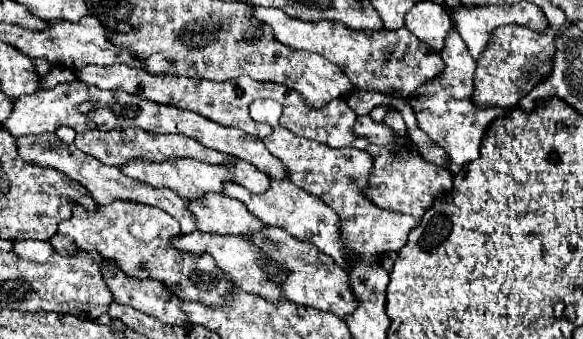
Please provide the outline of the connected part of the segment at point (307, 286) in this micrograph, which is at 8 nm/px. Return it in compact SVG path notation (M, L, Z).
M266 227L262 233L252 237L252 243L256 243L270 261L282 263L282 267L286 267L288 277L282 283L284 299L288 299L296 305L306 305L306 307L314 307L318 311L334 313L340 319L354 313L354 309L358 307L358 299L354 297L352 287L348 283L348 273L344 269L340 269L334 263L334 259L320 253L314 245L302 243L296 237L292 237L290 233L286 233L284 229L276 229L276 227Z

